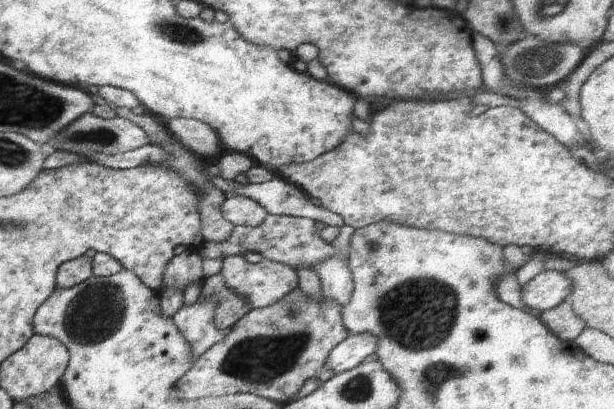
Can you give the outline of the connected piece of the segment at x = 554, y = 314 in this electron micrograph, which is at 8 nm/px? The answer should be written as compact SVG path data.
M570 296L555 308L546 310L539 316L550 333L562 341L573 342L585 328L584 320L578 318L572 310Z

